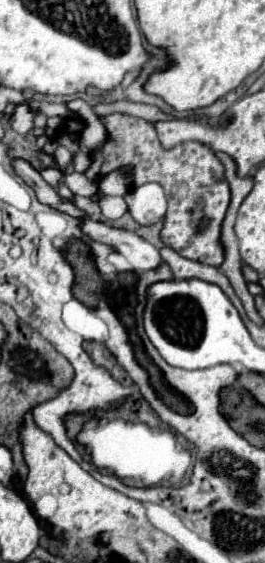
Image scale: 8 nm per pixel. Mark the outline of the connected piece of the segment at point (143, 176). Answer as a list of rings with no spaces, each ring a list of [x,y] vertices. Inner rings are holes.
[[[108,114],[100,116],[100,120],[106,126],[108,138],[100,148],[92,150],[92,162],[84,176],[90,182],[100,182],[100,178],[114,170],[130,168],[130,188],[142,186],[146,182],[158,182],[168,198],[160,240],[184,258],[218,268],[224,262],[222,222],[230,204],[230,186],[224,176],[224,166],[210,146],[200,142],[182,142],[180,146],[164,150],[156,130],[142,118],[128,114]]]

